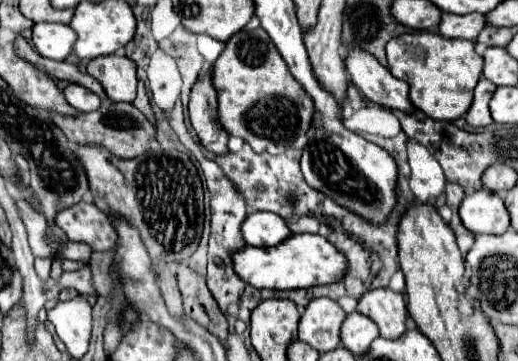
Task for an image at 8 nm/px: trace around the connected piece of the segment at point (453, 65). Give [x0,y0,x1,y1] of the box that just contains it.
[386,33,482,121]

